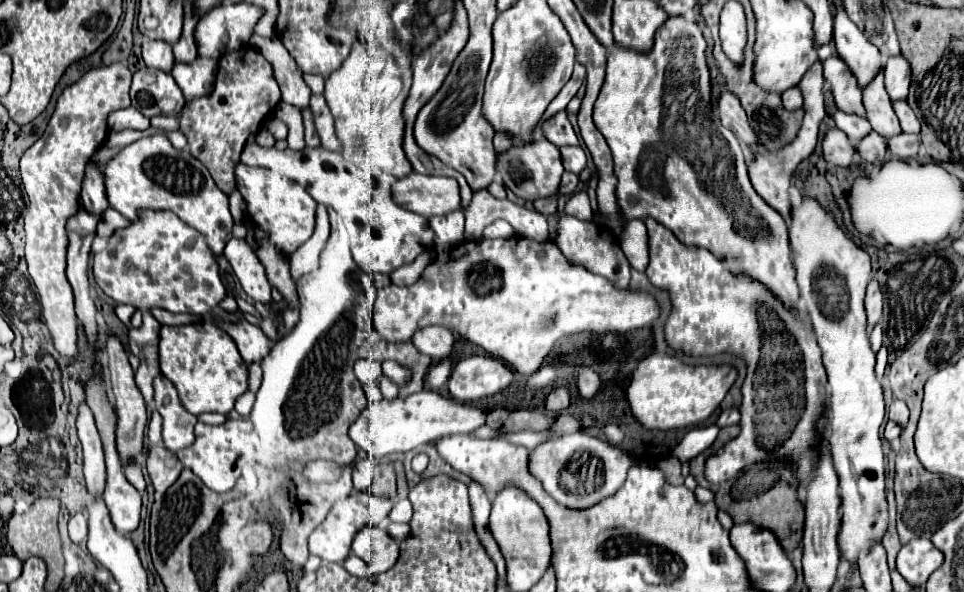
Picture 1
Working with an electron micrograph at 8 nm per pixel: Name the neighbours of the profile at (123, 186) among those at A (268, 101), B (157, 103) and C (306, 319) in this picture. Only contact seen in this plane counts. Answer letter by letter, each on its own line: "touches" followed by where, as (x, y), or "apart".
A: touches (209, 170)
B: apart
C: apart

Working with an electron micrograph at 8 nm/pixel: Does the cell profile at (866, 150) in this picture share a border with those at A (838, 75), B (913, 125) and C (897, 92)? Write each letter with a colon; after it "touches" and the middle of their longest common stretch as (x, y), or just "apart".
A: apart
B: apart
C: apart

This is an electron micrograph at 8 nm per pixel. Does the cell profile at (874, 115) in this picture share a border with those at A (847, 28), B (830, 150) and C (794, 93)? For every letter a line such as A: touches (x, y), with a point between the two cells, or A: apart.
A: touches (873, 81)
B: apart
C: apart

